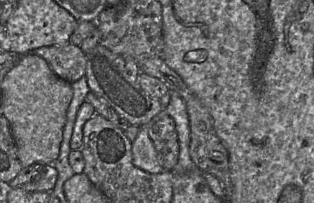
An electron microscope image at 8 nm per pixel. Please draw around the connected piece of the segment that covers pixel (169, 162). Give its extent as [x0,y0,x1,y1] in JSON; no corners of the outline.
[138,109,179,171]

